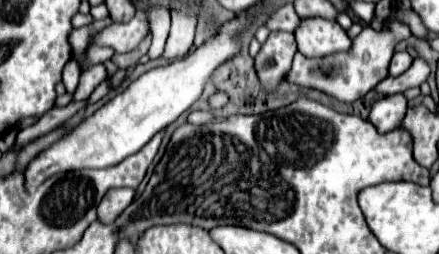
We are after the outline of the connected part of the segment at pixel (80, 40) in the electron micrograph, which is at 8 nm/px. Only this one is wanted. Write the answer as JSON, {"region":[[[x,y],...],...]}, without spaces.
{"region":[[[104,19],[104,21],[94,21],[82,29],[72,29],[70,35],[68,35],[68,43],[72,47],[72,55],[79,55],[89,47],[89,40],[96,31],[100,31],[106,25],[110,25],[112,21],[110,19]]]}

